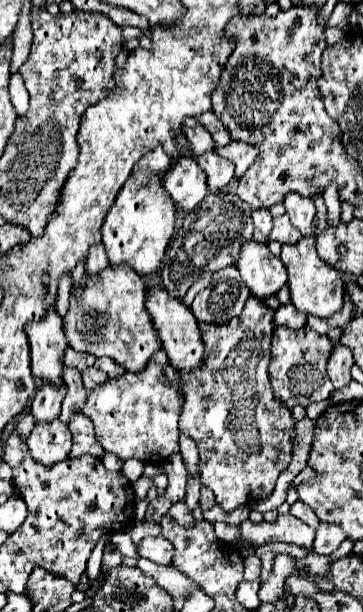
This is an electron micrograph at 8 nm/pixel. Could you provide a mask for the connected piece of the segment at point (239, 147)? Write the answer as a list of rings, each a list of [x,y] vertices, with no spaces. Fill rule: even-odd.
[[[230,142],[228,146],[218,148],[216,152],[218,152],[222,158],[230,160],[230,162],[236,166],[236,172],[234,172],[236,178],[242,178],[244,172],[248,170],[248,166],[250,166],[250,164],[256,160],[256,156],[258,156],[256,146],[244,144],[244,142]]]

